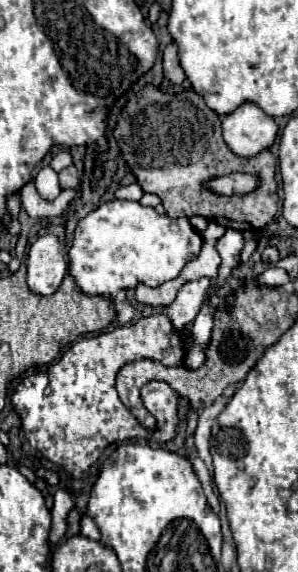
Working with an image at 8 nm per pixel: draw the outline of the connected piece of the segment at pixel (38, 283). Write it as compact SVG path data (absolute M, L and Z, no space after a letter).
M57 236L37 238L27 254L27 284L29 290L41 296L53 294L67 272L67 258Z

